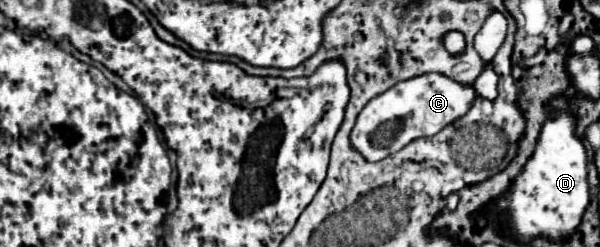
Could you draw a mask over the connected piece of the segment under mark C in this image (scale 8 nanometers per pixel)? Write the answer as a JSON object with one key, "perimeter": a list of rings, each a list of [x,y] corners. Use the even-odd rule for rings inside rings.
{"perimeter":[[[420,75],[400,81],[374,97],[362,109],[352,129],[350,141],[368,161],[380,161],[400,151],[414,139],[436,135],[446,125],[468,113],[474,99],[476,91],[472,85],[462,85],[446,75]]]}

